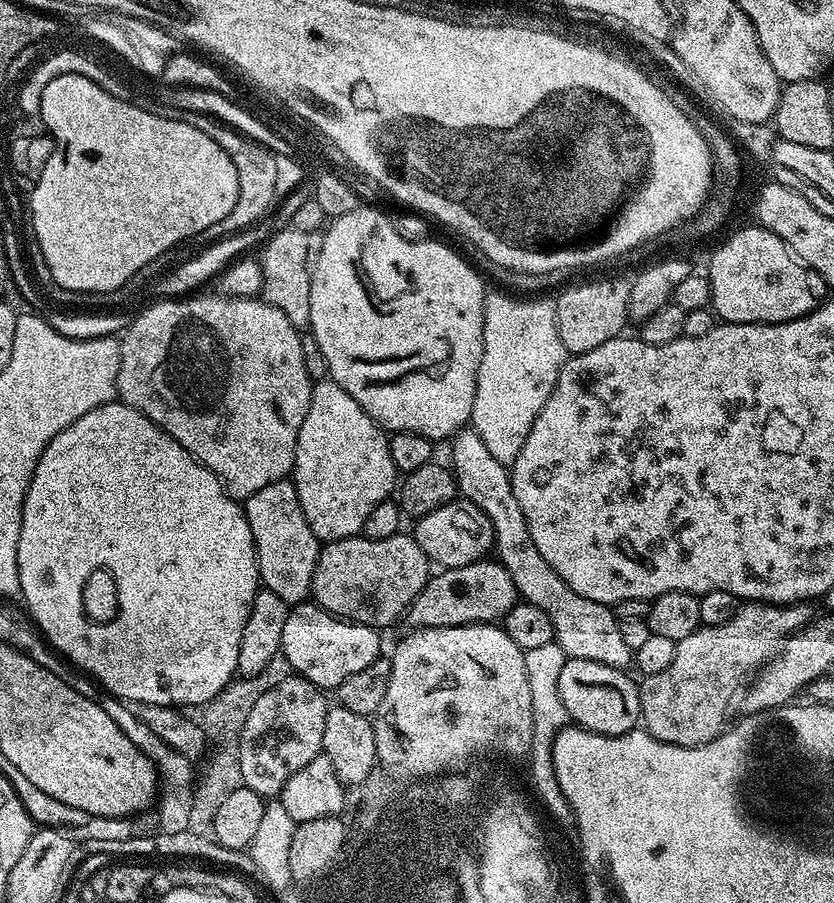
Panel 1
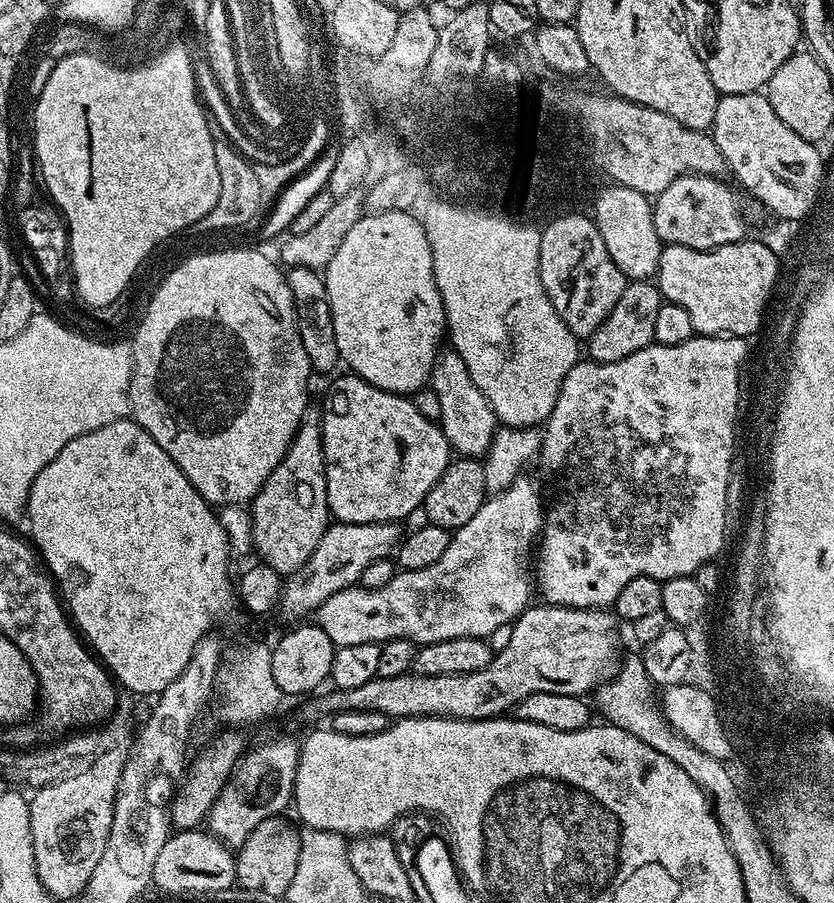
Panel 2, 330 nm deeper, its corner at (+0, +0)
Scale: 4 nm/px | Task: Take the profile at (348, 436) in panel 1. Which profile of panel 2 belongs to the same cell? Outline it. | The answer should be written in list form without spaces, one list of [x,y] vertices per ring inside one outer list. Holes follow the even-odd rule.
[[[355,374],[343,375],[337,375],[335,377],[337,380],[329,386],[328,393],[324,396],[324,404],[322,403],[322,419],[320,421],[322,438],[324,439],[326,498],[328,499],[328,510],[331,519],[342,524],[373,524],[374,522],[391,524],[393,522],[404,522],[404,519],[415,508],[417,511],[423,505],[430,486],[434,486],[434,482],[438,482],[438,478],[442,478],[446,466],[450,463],[450,449],[444,437],[444,431],[442,431],[437,421],[430,418],[422,418],[422,414],[418,414],[418,410],[414,407],[408,396],[399,396],[393,392],[378,390],[373,384],[366,382],[363,378]]]

